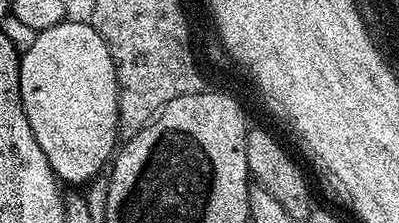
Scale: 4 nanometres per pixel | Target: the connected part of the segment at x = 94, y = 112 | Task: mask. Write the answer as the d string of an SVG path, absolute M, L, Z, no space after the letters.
M65 21L36 33L34 45L20 57L20 96L26 121L30 121L30 129L34 129L34 137L42 145L42 153L46 153L46 161L50 161L50 169L61 184L87 185L103 172L100 170L104 166L104 170L109 166L120 131L116 66L106 41L102 41L91 22Z

